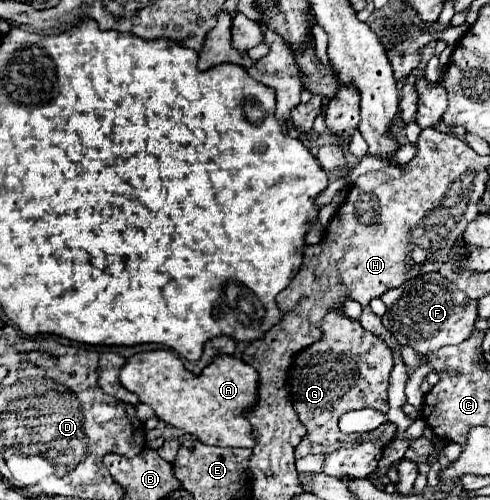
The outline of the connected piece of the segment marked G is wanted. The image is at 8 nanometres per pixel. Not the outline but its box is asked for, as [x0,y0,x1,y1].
[290,310,394,458]

